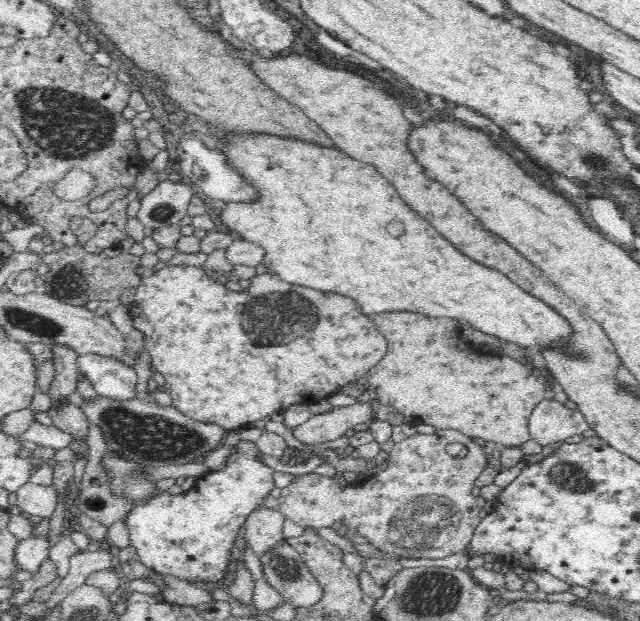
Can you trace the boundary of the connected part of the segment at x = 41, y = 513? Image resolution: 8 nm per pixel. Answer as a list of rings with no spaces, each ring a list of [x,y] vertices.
[[[30,481],[16,488],[16,509],[36,519],[52,516],[58,504],[58,490],[53,484],[34,484]]]

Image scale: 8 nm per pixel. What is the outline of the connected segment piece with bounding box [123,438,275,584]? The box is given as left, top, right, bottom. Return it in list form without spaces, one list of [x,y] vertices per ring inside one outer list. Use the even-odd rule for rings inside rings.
[[[240,438],[226,456],[224,468],[210,470],[198,477],[193,488],[184,495],[177,490],[160,492],[142,503],[134,504],[123,520],[129,531],[130,543],[137,548],[139,560],[155,572],[179,575],[192,582],[202,579],[213,584],[222,579],[231,547],[240,535],[244,516],[275,486],[275,471],[260,460],[260,454],[264,453],[257,443]]]

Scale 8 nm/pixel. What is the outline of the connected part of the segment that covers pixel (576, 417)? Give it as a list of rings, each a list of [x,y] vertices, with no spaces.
[[[542,399],[532,408],[527,422],[529,438],[542,447],[581,435],[590,426],[580,409],[570,409],[555,399]]]

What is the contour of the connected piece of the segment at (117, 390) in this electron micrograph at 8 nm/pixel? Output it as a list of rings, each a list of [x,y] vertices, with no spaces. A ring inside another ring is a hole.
[[[82,353],[79,368],[90,377],[98,395],[108,395],[112,399],[128,399],[136,395],[136,373],[112,358]]]

